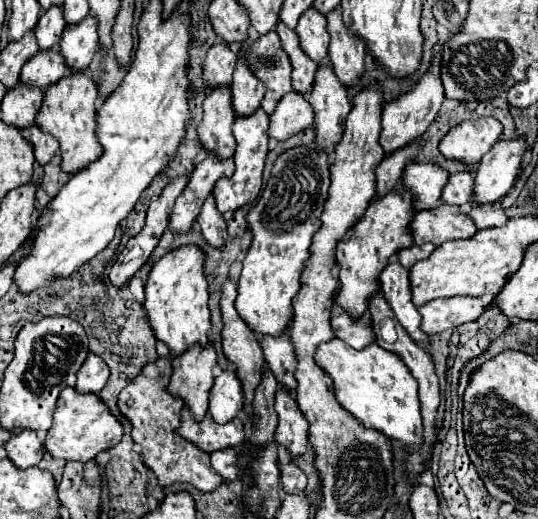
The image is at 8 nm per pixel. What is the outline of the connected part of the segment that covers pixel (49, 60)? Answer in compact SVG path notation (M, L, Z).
M57 48L47 50L47 54L35 54L27 66L21 70L21 82L27 86L35 86L47 90L51 84L59 82L65 76L63 60L59 58Z

